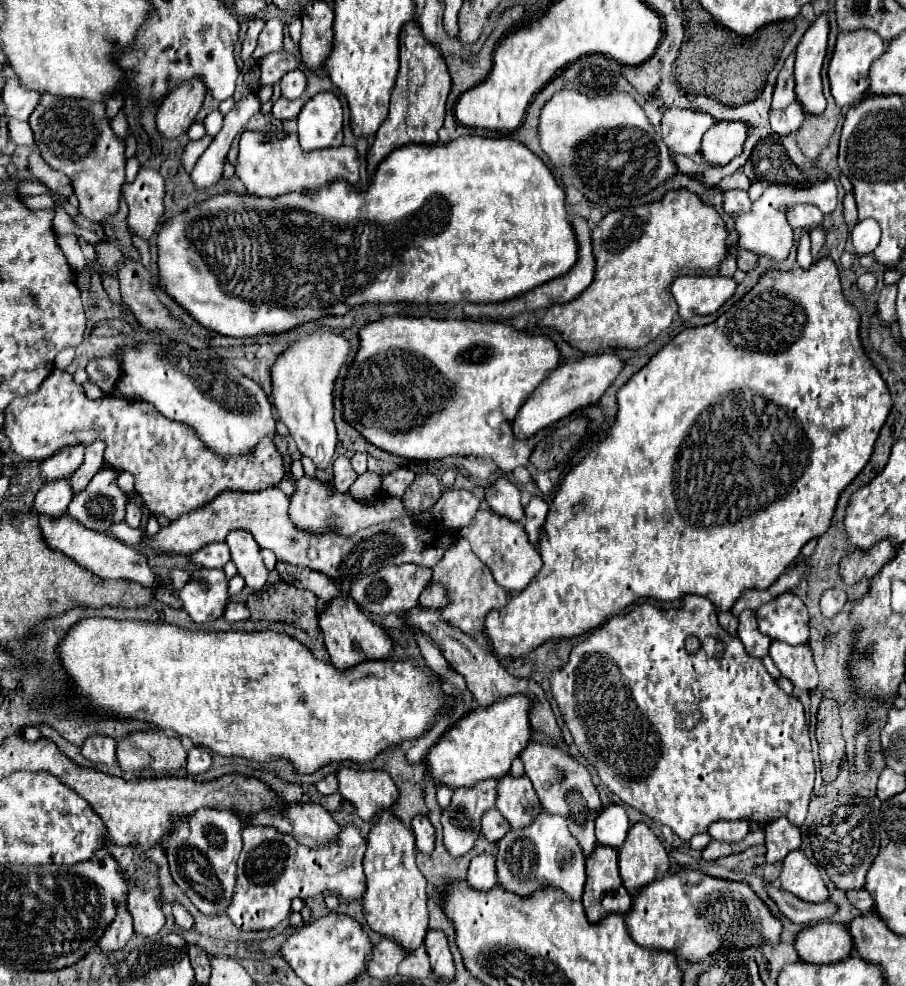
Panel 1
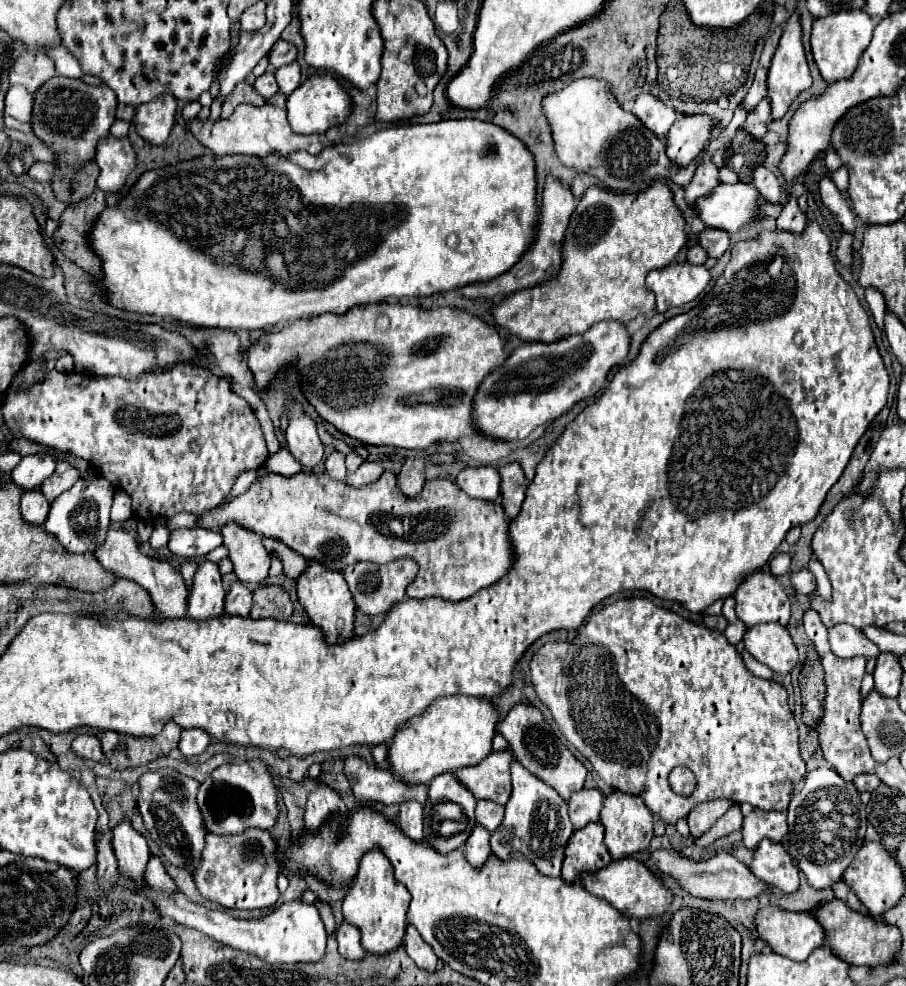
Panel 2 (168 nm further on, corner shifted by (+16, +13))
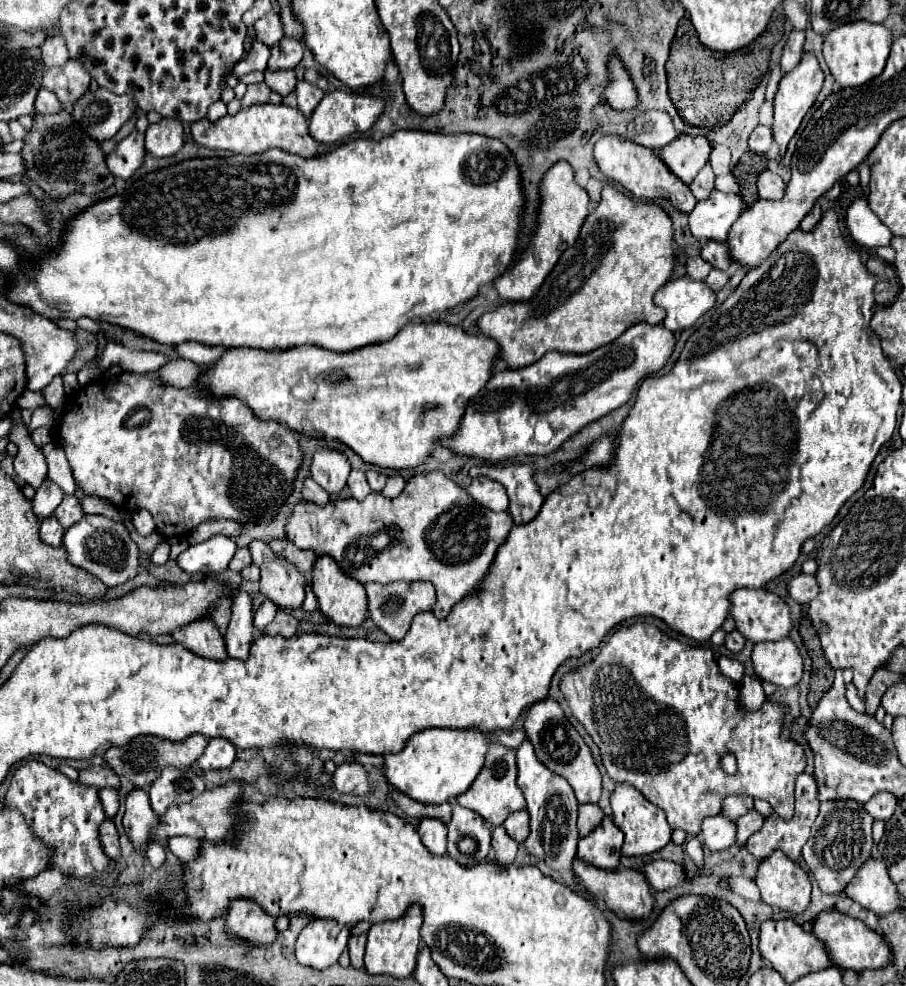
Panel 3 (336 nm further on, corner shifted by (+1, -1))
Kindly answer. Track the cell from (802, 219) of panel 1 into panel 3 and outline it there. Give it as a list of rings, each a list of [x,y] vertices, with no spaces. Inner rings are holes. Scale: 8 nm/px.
[[[763,171],[757,177],[757,193],[759,199],[781,199],[785,191],[785,183],[779,175],[771,171]]]

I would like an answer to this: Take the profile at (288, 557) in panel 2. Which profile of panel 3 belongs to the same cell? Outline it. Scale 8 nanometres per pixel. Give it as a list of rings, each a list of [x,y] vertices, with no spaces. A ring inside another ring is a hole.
[[[273,539],[269,545],[271,545],[271,549],[273,549],[275,553],[281,553],[287,561],[295,563],[297,569],[299,569],[305,577],[311,575],[313,563],[315,563],[315,559],[317,559],[317,555],[315,555],[313,551],[303,551],[303,549],[295,547],[295,543],[291,543],[289,539]]]

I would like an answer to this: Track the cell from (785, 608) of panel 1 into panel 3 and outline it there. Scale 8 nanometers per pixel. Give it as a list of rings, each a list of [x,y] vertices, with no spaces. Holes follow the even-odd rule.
[[[737,589],[729,595],[729,601],[731,601],[729,615],[735,619],[737,631],[743,633],[743,637],[747,641],[751,641],[751,643],[779,641],[789,635],[791,615],[789,615],[787,603],[779,595],[775,595],[767,589]]]

